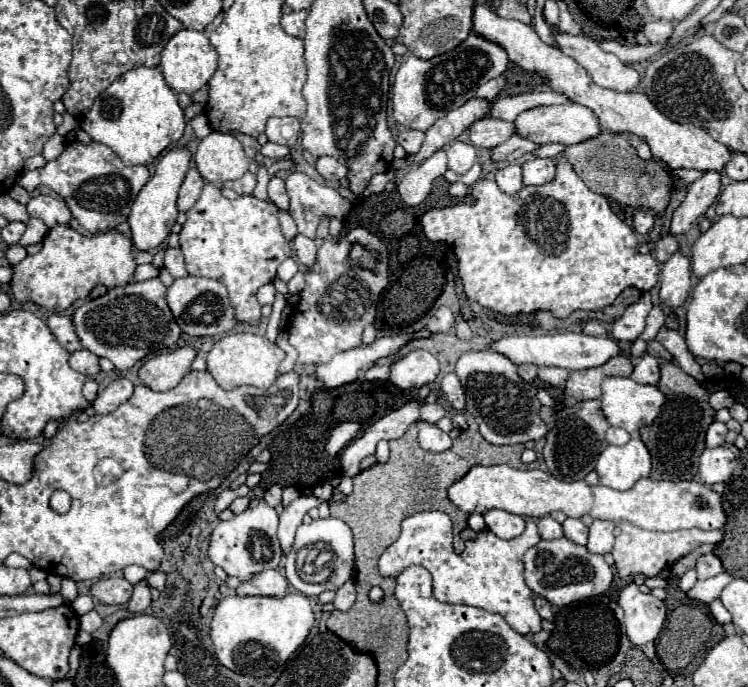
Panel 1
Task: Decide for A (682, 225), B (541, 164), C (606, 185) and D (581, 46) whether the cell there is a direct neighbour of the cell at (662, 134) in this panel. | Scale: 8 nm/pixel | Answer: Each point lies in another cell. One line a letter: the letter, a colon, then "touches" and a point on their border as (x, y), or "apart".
A: touches (714, 170)
B: apart
C: touches (661, 162)
D: touches (589, 74)

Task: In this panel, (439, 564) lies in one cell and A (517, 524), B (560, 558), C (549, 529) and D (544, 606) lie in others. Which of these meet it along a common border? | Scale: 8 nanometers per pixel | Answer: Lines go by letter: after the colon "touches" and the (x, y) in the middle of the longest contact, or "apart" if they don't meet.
A: touches (508, 538)
B: touches (524, 568)
C: touches (537, 529)
D: touches (536, 609)

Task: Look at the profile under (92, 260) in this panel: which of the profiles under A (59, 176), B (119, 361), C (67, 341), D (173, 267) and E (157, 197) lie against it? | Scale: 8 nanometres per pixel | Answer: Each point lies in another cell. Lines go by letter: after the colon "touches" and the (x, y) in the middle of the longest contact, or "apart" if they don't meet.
A: touches (102, 232)
B: touches (119, 285)
C: touches (56, 313)
D: apart
E: touches (132, 244)

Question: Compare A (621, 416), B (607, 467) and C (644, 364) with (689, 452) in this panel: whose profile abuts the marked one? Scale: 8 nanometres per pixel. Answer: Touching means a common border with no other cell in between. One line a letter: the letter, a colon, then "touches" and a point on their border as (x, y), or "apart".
A: touches (662, 405)
B: touches (648, 450)
C: touches (660, 372)

